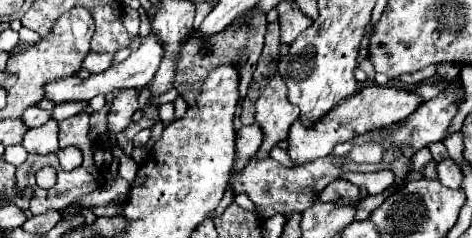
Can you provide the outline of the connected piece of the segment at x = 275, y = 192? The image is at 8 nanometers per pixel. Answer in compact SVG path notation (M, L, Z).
M371 141L371 143L363 143L359 147L353 147L347 157L335 157L335 155L327 155L323 159L305 163L305 165L297 165L297 167L283 167L281 163L277 163L275 159L267 157L267 159L259 159L257 155L251 157L251 161L247 163L247 167L243 167L243 171L235 171L231 173L231 187L235 187L235 193L247 193L247 197L259 207L263 217L271 217L273 213L283 213L289 215L291 211L299 211L303 213L307 207L313 205L313 201L317 199L317 191L321 191L327 183L335 181L337 177L341 177L345 173L343 165L353 161L357 165L363 163L379 163L383 157L383 147L379 145L379 141Z

